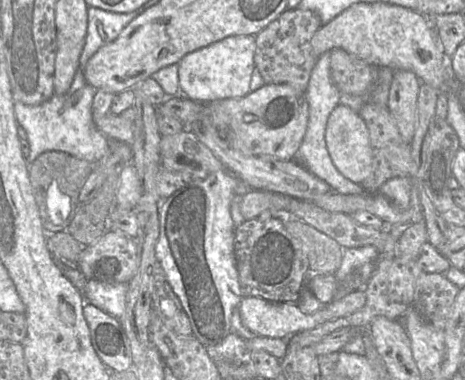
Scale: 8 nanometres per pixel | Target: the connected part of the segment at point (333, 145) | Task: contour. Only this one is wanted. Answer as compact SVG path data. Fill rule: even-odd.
M338 104L328 117L325 142L329 156L336 169L345 178L360 185L370 174L372 168L369 132L364 120L348 106Z

